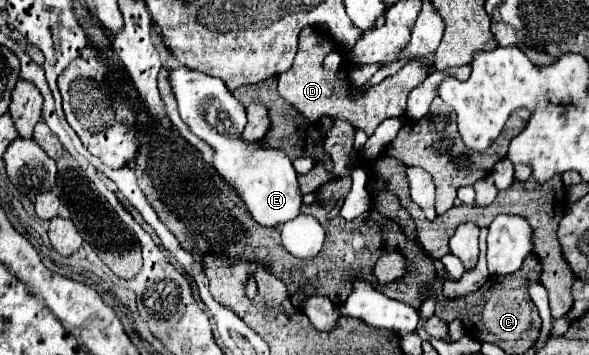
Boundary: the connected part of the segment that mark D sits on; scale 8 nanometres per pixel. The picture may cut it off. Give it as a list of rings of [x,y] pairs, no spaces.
[[[304,27],[298,37],[298,53],[296,53],[294,65],[286,73],[278,75],[280,97],[288,105],[296,107],[298,113],[312,123],[316,123],[322,115],[332,115],[336,119],[346,119],[352,123],[352,127],[362,129],[366,135],[372,135],[384,119],[404,115],[408,93],[414,87],[418,87],[428,75],[426,71],[422,71],[420,63],[416,59],[412,59],[396,73],[396,77],[386,77],[382,83],[364,91],[364,97],[350,99],[348,93],[350,93],[352,83],[346,79],[346,67],[338,75],[326,75],[322,71],[324,55],[334,49],[336,49],[336,43],[332,41],[332,37],[328,33],[320,33],[316,27]]]

